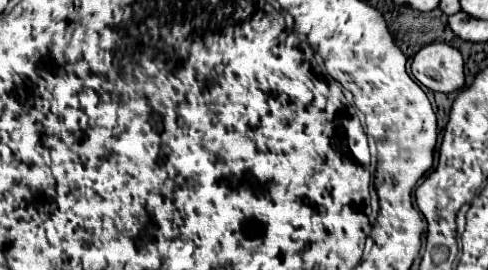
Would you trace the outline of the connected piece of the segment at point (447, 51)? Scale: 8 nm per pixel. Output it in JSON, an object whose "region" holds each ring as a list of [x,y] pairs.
{"region":[[[445,43],[425,45],[413,57],[411,71],[421,85],[437,93],[453,93],[465,85],[463,57],[455,47]]]}

